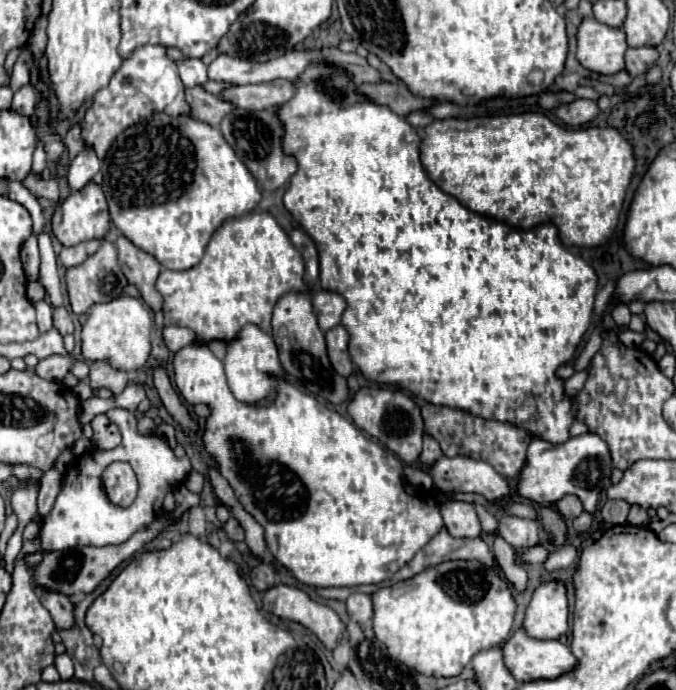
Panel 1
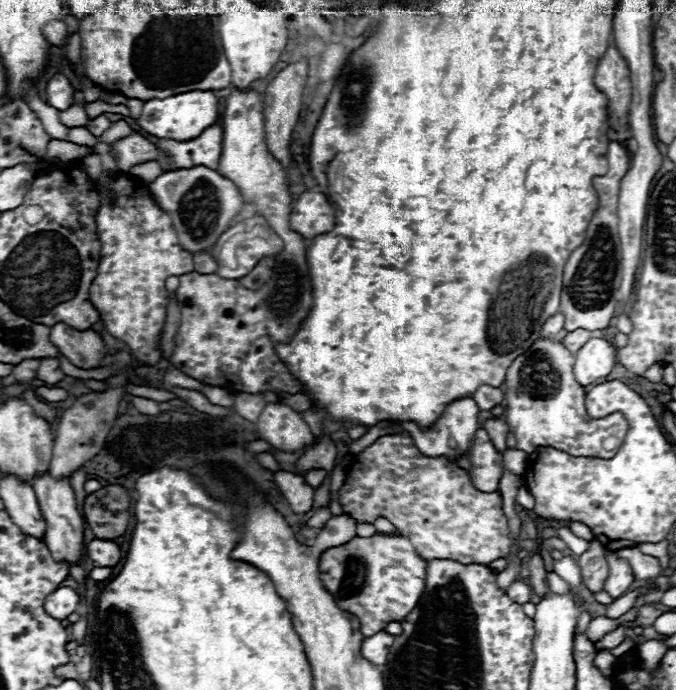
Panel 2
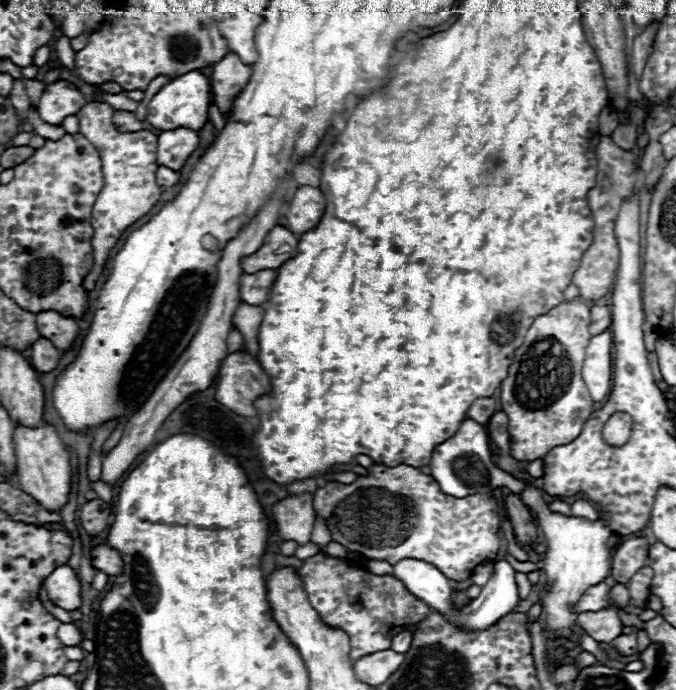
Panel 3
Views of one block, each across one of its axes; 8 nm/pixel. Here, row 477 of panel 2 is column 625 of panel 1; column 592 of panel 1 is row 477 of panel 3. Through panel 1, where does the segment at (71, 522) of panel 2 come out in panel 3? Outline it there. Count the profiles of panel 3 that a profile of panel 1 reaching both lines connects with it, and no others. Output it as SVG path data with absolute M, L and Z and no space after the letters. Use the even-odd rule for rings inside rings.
M38 426L38 428L14 428L14 444L16 444L16 466L18 466L18 486L22 492L30 494L44 510L60 512L68 502L70 494L70 454L64 448L54 426Z

